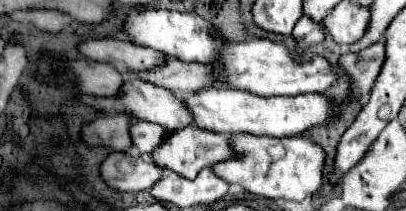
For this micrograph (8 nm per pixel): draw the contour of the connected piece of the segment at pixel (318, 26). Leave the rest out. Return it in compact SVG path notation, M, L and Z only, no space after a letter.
M302 17L292 35L298 39L298 53L302 53L306 47L324 41L326 33L324 33L324 23L322 21L312 21L312 17Z

